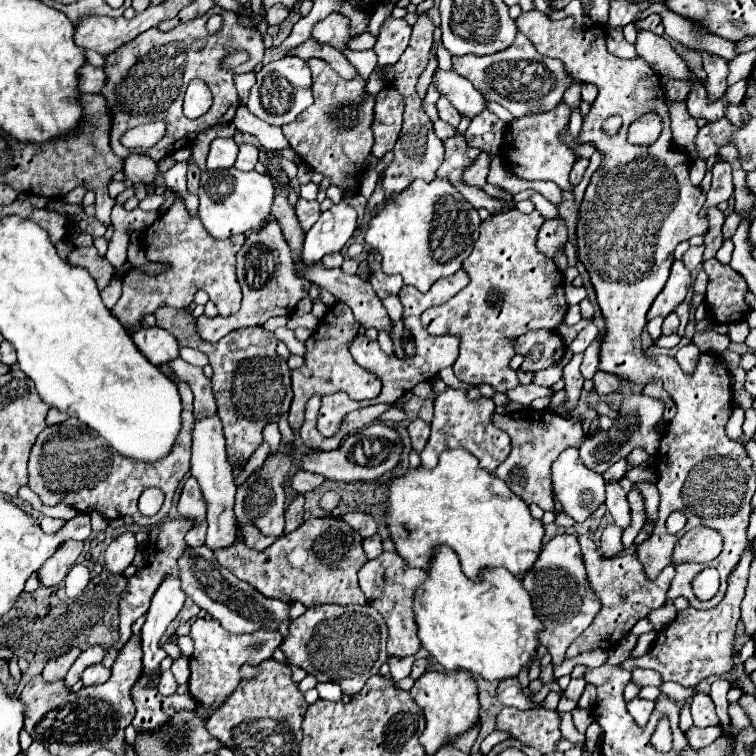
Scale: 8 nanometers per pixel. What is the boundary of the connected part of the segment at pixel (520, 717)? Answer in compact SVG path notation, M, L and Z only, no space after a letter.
M504 707L497 716L495 729L507 730L510 736L537 748L541 754L555 752L557 742L563 738L557 712L545 708L521 711L514 707Z

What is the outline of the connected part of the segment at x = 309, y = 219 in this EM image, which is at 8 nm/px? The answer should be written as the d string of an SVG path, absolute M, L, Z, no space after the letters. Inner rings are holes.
M299 198L297 206L295 206L295 212L297 212L299 224L301 224L301 228L303 228L305 232L307 232L307 230L317 222L317 218L321 216L319 202L317 202L317 200L305 200L305 198Z

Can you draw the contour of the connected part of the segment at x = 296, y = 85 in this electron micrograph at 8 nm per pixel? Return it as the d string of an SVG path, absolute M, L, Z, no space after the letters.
M285 56L277 62L263 66L257 72L257 82L251 88L251 94L247 100L249 112L255 114L257 118L265 120L267 124L273 124L273 126L285 126L285 124L293 122L295 116L301 114L311 104L313 104L311 72L309 72L307 62L297 58L297 56Z

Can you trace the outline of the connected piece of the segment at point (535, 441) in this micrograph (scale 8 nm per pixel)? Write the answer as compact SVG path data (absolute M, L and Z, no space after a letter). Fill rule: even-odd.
M523 408L511 414L493 414L493 424L509 434L511 438L511 452L495 468L499 480L503 480L525 504L537 504L541 510L555 510L553 490L551 490L551 464L565 448L579 448L585 440L581 430L581 422L573 418L557 416L551 410L531 410Z

